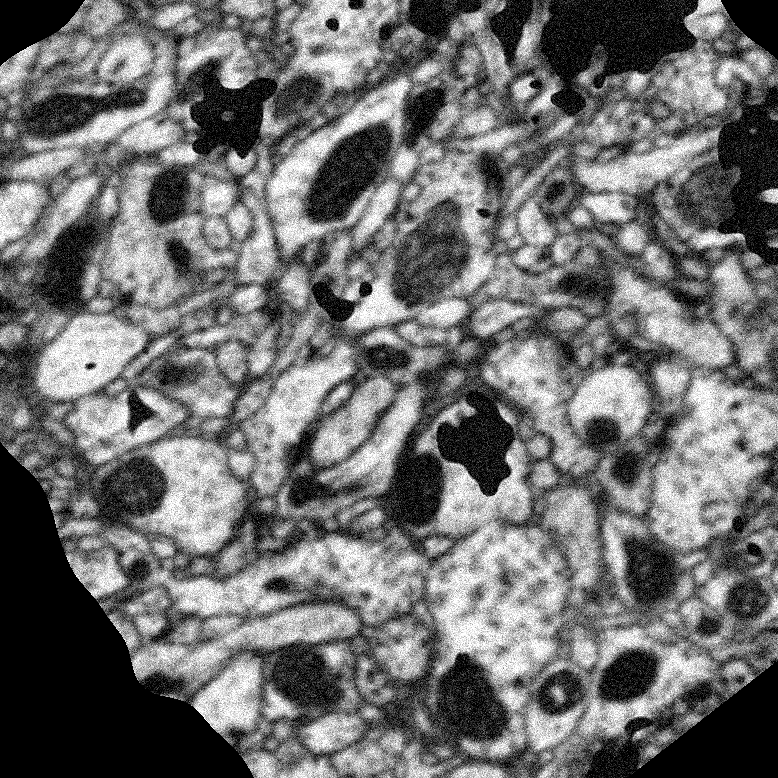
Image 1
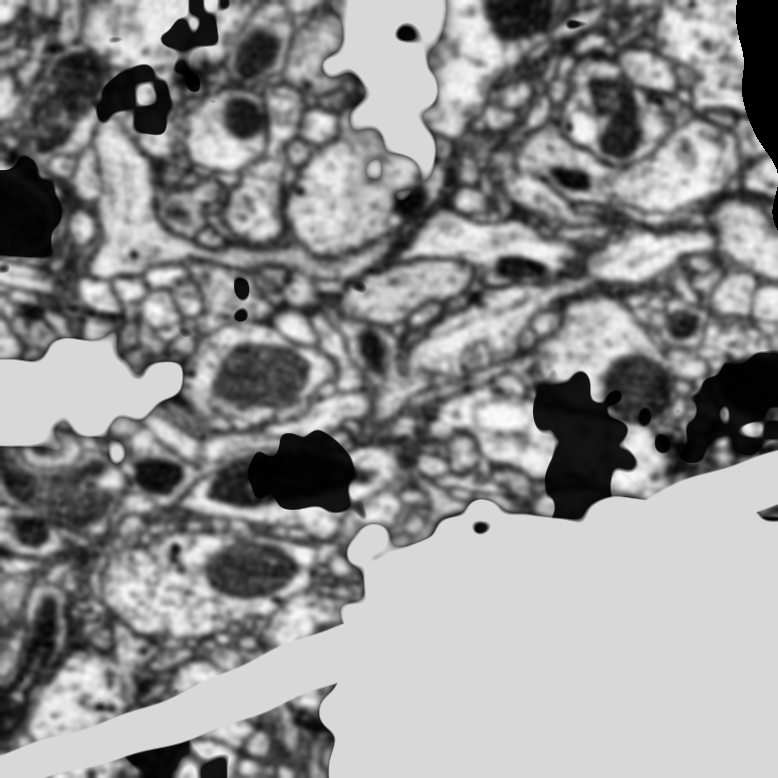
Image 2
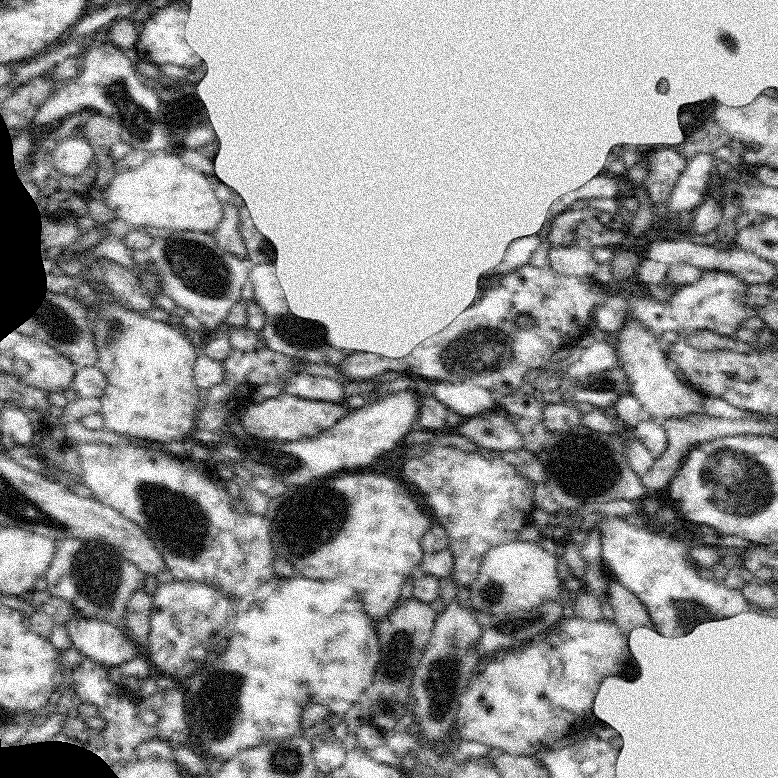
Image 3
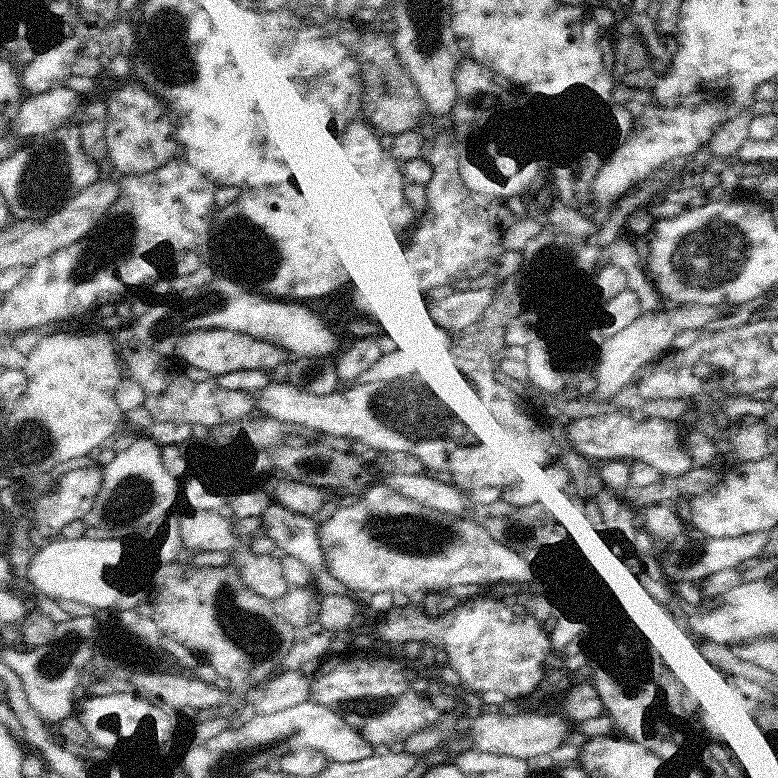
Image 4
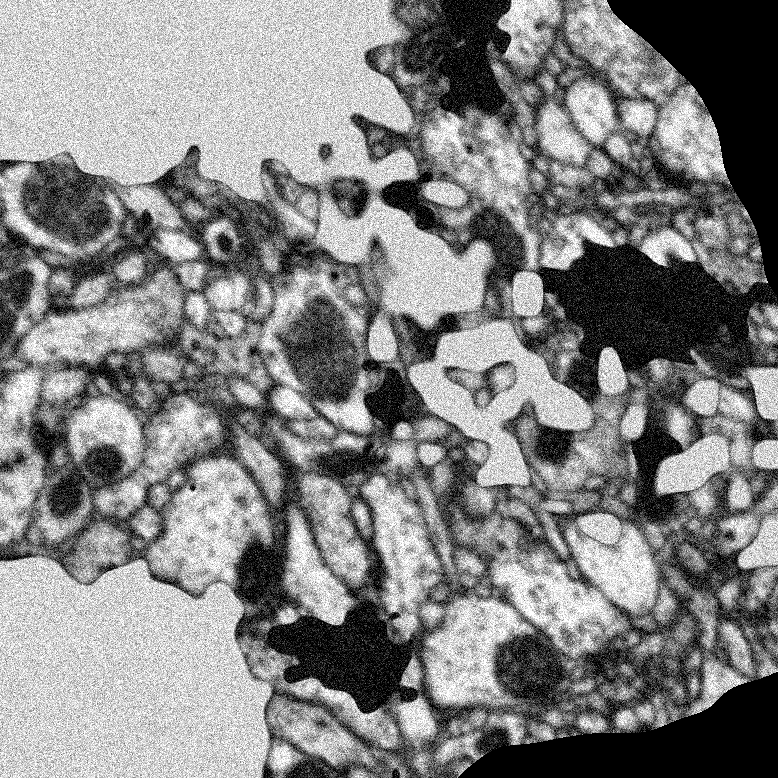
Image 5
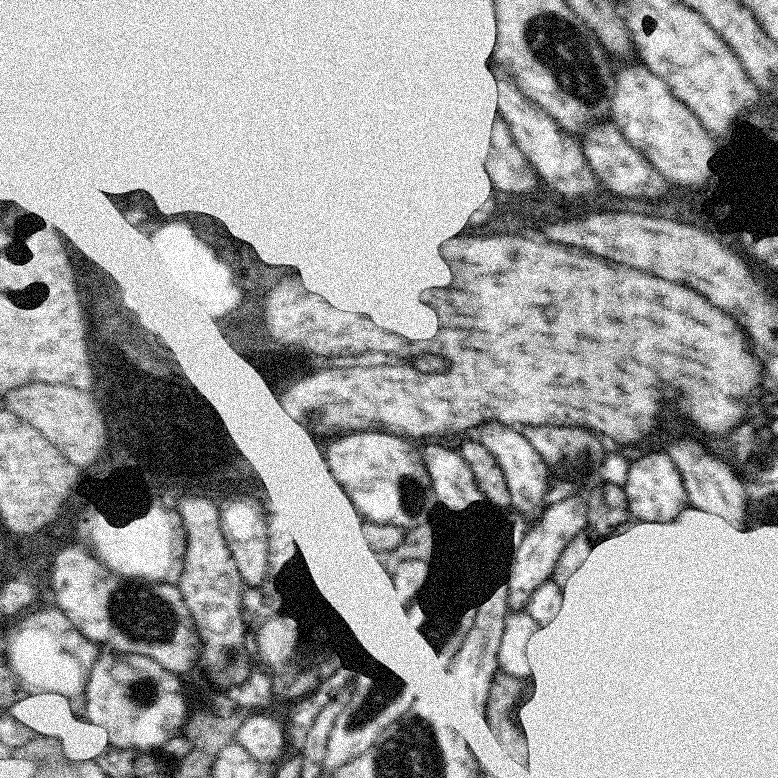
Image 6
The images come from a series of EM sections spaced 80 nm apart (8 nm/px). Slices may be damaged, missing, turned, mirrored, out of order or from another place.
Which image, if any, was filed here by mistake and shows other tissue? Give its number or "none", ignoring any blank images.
6

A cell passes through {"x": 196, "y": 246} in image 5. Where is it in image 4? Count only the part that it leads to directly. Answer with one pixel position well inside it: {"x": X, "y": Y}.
{"x": 621, "y": 312}

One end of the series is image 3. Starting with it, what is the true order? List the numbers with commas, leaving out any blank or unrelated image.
3, 4, 1, 5, 2

